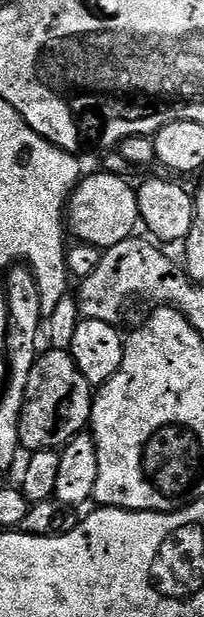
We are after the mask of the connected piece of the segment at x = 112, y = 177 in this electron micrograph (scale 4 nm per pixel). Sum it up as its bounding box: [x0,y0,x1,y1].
[69,171,140,251]

